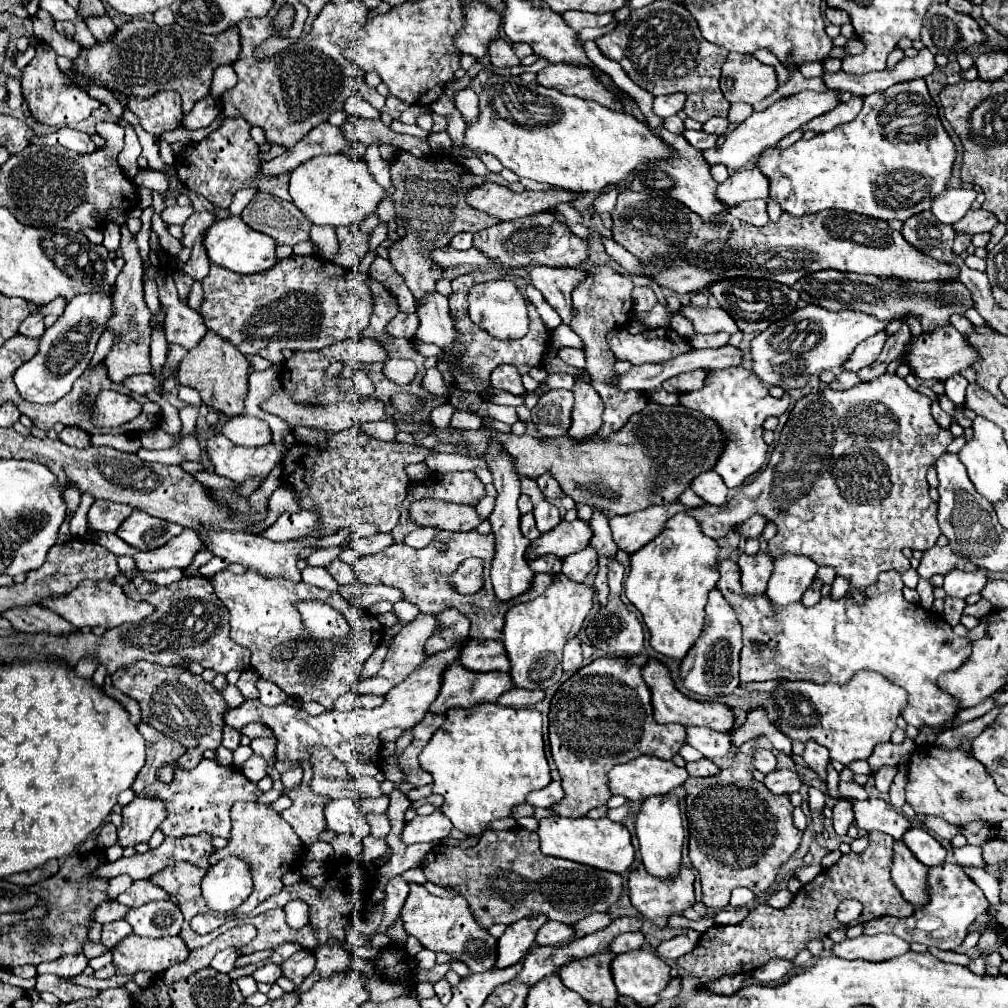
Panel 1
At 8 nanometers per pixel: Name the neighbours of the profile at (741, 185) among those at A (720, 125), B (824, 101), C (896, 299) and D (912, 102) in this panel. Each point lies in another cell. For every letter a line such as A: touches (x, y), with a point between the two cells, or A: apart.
A: apart
B: touches (741, 167)
C: apart
D: touches (765, 178)

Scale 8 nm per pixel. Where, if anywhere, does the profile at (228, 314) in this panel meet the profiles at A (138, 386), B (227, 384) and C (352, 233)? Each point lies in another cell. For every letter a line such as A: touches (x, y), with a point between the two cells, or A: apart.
A: apart
B: touches (229, 343)
C: touches (341, 267)

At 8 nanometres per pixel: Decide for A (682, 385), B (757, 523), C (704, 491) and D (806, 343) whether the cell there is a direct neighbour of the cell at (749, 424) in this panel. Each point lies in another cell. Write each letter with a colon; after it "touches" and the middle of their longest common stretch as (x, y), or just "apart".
A: touches (698, 388)
B: apart
C: touches (721, 478)
D: touches (760, 380)

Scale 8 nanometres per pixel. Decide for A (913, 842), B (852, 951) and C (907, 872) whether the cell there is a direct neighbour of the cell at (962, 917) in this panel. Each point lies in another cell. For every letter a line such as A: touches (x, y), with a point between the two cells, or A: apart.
A: touches (937, 864)
B: touches (888, 933)
C: touches (927, 890)

